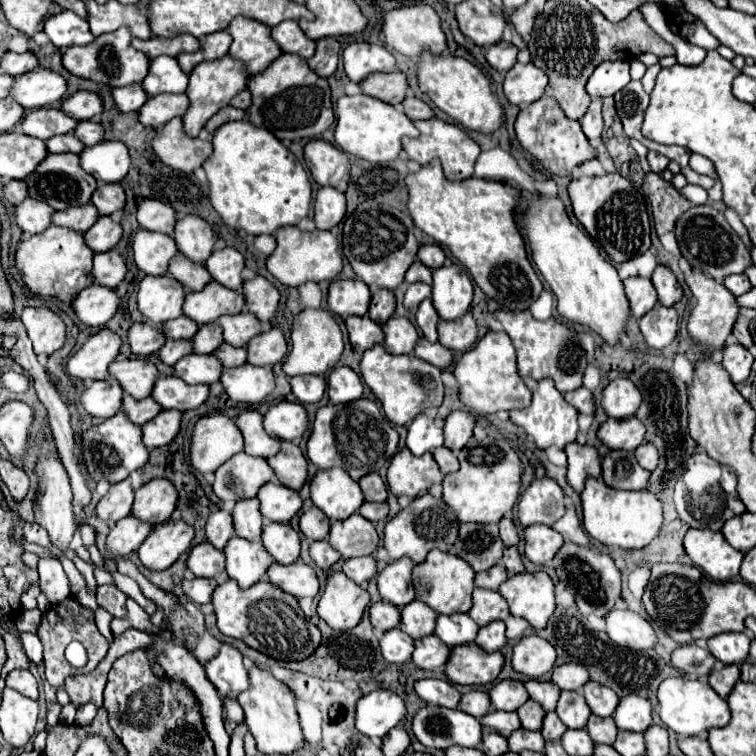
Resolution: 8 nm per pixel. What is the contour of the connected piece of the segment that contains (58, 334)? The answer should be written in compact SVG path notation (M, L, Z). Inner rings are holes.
M23 308L19 314L29 338L33 340L35 354L53 354L65 342L65 324L49 308Z

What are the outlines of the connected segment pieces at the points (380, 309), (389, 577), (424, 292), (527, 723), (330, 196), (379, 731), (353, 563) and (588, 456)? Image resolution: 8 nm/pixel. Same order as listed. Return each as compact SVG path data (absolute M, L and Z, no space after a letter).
M379 290L373 294L367 316L377 324L385 324L395 310L395 296L391 290Z
M405 556L391 562L381 574L377 574L377 586L383 600L401 608L415 598L415 590L411 584L411 568L413 560Z
M417 282L417 284L411 284L409 288L407 288L407 292L405 292L405 298L403 298L403 306L409 310L409 314L413 316L415 312L417 312L417 306L419 306L419 302L421 300L425 300L425 298L429 298L431 296L431 286L427 286L427 284L421 284L421 282Z
M527 700L527 702L517 710L517 714L519 714L521 726L523 726L525 730L541 730L541 722L543 722L543 716L545 716L541 704L537 704L535 700Z
M319 188L313 204L313 222L319 230L331 230L345 216L345 194L335 188Z
M375 690L355 706L355 728L369 738L383 738L405 718L405 702L391 690Z
M363 556L363 558L349 558L343 564L343 572L357 584L363 586L363 582L369 582L375 572L377 572L377 564L373 556Z
M575 442L567 444L565 452L567 452L567 458L569 458L567 482L577 494L581 494L583 488L585 488L585 480L589 476L593 476L593 478L601 476L599 454L593 446L579 446Z

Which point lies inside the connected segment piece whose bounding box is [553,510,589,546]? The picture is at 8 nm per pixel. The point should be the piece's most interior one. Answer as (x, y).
(569, 527)

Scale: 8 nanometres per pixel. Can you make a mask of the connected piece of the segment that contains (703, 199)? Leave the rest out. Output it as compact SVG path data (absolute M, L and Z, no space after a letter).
M687 184L681 194L693 202L693 204L707 204L707 192L701 188L701 186L695 186L695 184Z

